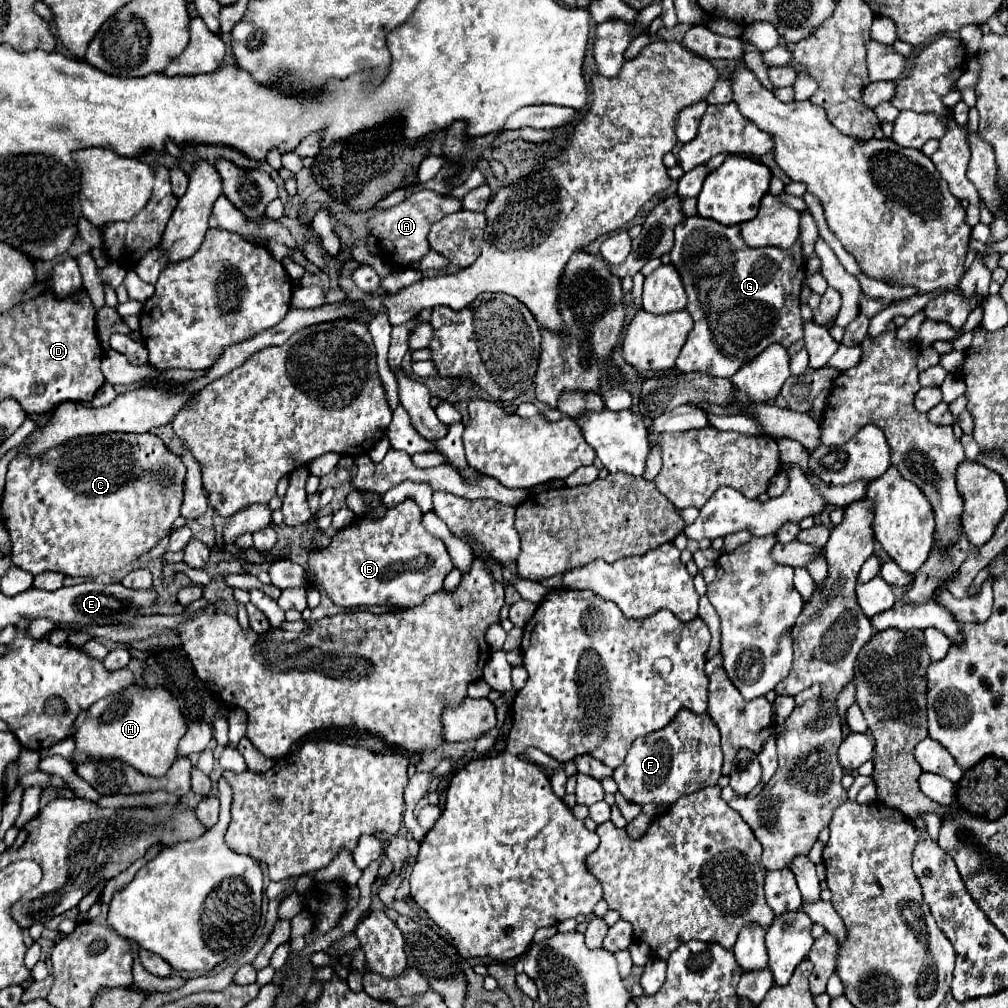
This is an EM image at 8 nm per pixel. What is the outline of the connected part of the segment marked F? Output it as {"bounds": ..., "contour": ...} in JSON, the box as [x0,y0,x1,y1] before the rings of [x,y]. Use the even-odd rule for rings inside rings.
{"bounds":[614,709,722,805],"contour":[[[682,709],[664,729],[648,733],[644,741],[636,739],[624,763],[614,769],[618,791],[632,803],[646,805],[672,805],[688,793],[696,793],[708,785],[716,785],[722,775],[722,749],[720,733],[708,713],[696,715]]]}

